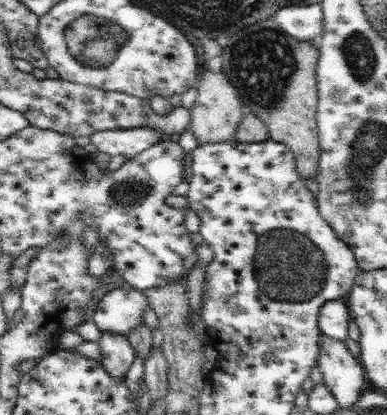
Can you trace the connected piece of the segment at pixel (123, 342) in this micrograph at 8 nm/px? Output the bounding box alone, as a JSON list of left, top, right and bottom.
[98,332,136,380]

